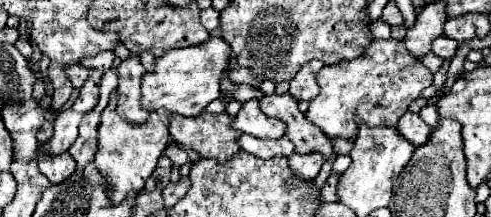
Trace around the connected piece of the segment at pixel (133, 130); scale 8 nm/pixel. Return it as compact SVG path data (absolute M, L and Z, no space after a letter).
M114 91L110 97L108 107L102 113L102 123L98 127L98 151L94 157L96 167L104 173L106 181L112 183L110 199L122 201L128 193L136 191L140 193L148 181L148 177L154 173L154 167L166 149L166 145L172 143L172 137L168 133L168 117L152 111L148 119L142 125L134 125L126 119L122 119L116 113L118 107L118 93Z

